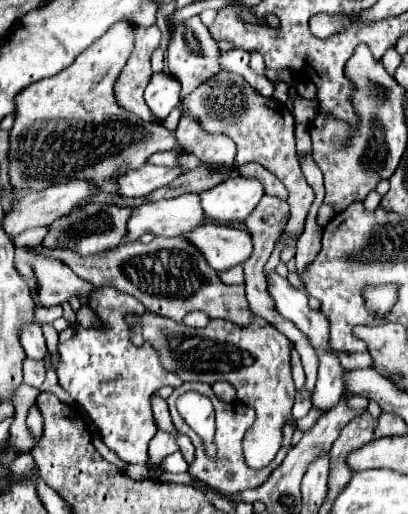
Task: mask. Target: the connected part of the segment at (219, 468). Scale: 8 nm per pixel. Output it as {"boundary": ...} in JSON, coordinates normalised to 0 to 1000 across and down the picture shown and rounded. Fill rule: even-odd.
{"boundary":[[[449,745],[439,757],[424,757],[424,765],[419,765],[414,776],[409,776],[409,788],[414,788],[419,815],[424,815],[429,831],[434,831],[434,839],[449,842],[449,846],[458,846],[458,850],[468,854],[468,862],[478,866],[478,893],[473,893],[473,901],[463,905],[463,920],[478,924],[488,936],[498,936],[498,940],[507,940],[507,944],[537,951],[542,959],[581,959],[581,955],[596,955],[596,951],[610,951],[610,947],[635,947],[635,944],[664,924],[664,916],[689,905],[689,897],[699,893],[699,885],[703,885],[708,874],[713,874],[713,850],[718,850],[718,831],[723,831],[723,827],[718,827],[713,819],[703,819],[703,823],[694,827],[694,831],[699,831],[699,835],[694,835],[694,866],[689,866],[684,881],[674,885],[674,893],[669,893],[654,909],[645,909],[645,912],[610,912],[610,905],[600,901],[600,889],[596,889],[591,858],[596,858],[600,839],[605,839],[605,835],[620,827],[620,819],[625,819],[625,796],[615,796],[610,788],[596,788],[591,780],[547,784],[542,776],[527,772],[517,749],[507,749],[507,745]],[[453,761],[483,761],[483,765],[493,765],[493,768],[507,768],[507,772],[517,776],[522,792],[527,792],[527,804],[532,804],[532,874],[537,874],[537,877],[532,877],[532,893],[522,893],[522,897],[498,881],[493,854],[463,835],[463,827],[453,827],[453,819],[444,815],[444,807],[439,807],[434,796],[429,796],[429,776],[434,776],[444,765],[453,765]]]}

